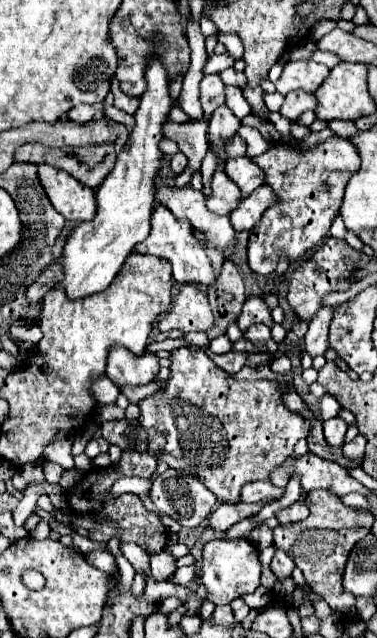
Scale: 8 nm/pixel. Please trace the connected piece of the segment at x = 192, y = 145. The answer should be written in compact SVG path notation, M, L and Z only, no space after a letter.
M202 117L198 121L190 119L188 123L182 123L182 125L176 125L174 121L166 119L164 127L162 127L162 133L170 139L174 139L180 147L180 151L188 157L188 167L182 175L178 175L174 179L174 185L176 187L182 187L186 183L190 183L192 179L192 173L200 171L200 163L204 159L204 155L208 153L208 139L206 139L206 129L208 129L208 119Z

